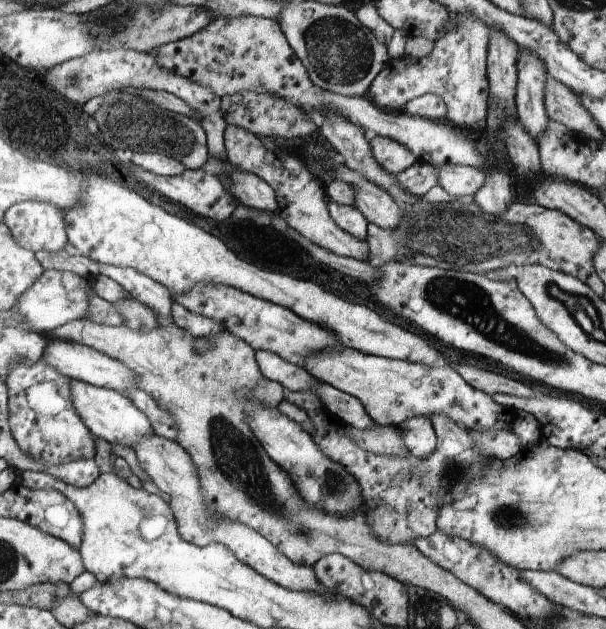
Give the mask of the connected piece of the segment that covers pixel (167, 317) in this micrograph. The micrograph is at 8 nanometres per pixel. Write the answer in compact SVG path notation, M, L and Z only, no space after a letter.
M99 263L99 273L121 284L133 300L148 305L158 313L158 327L173 326L173 296L166 285L159 284L150 276L135 270L135 268L116 267Z

